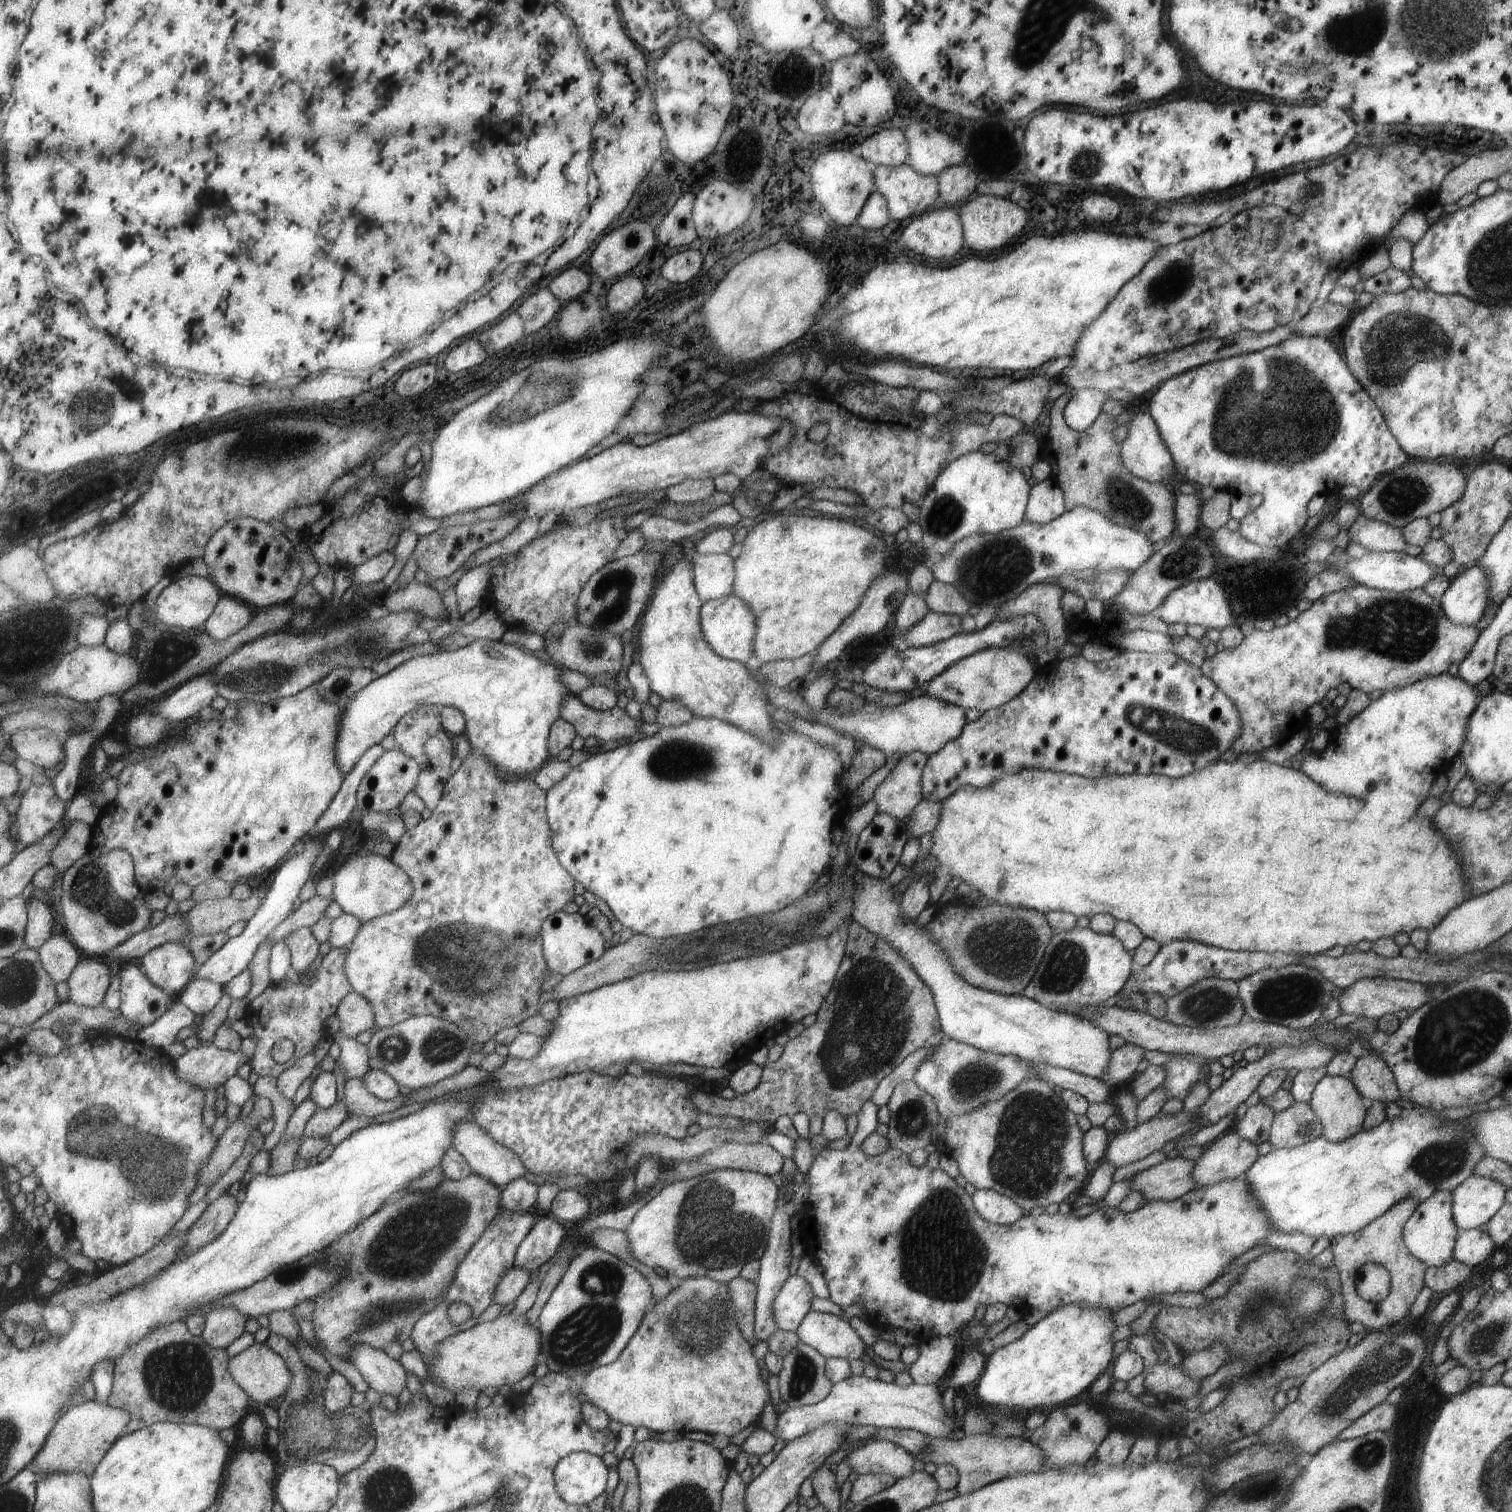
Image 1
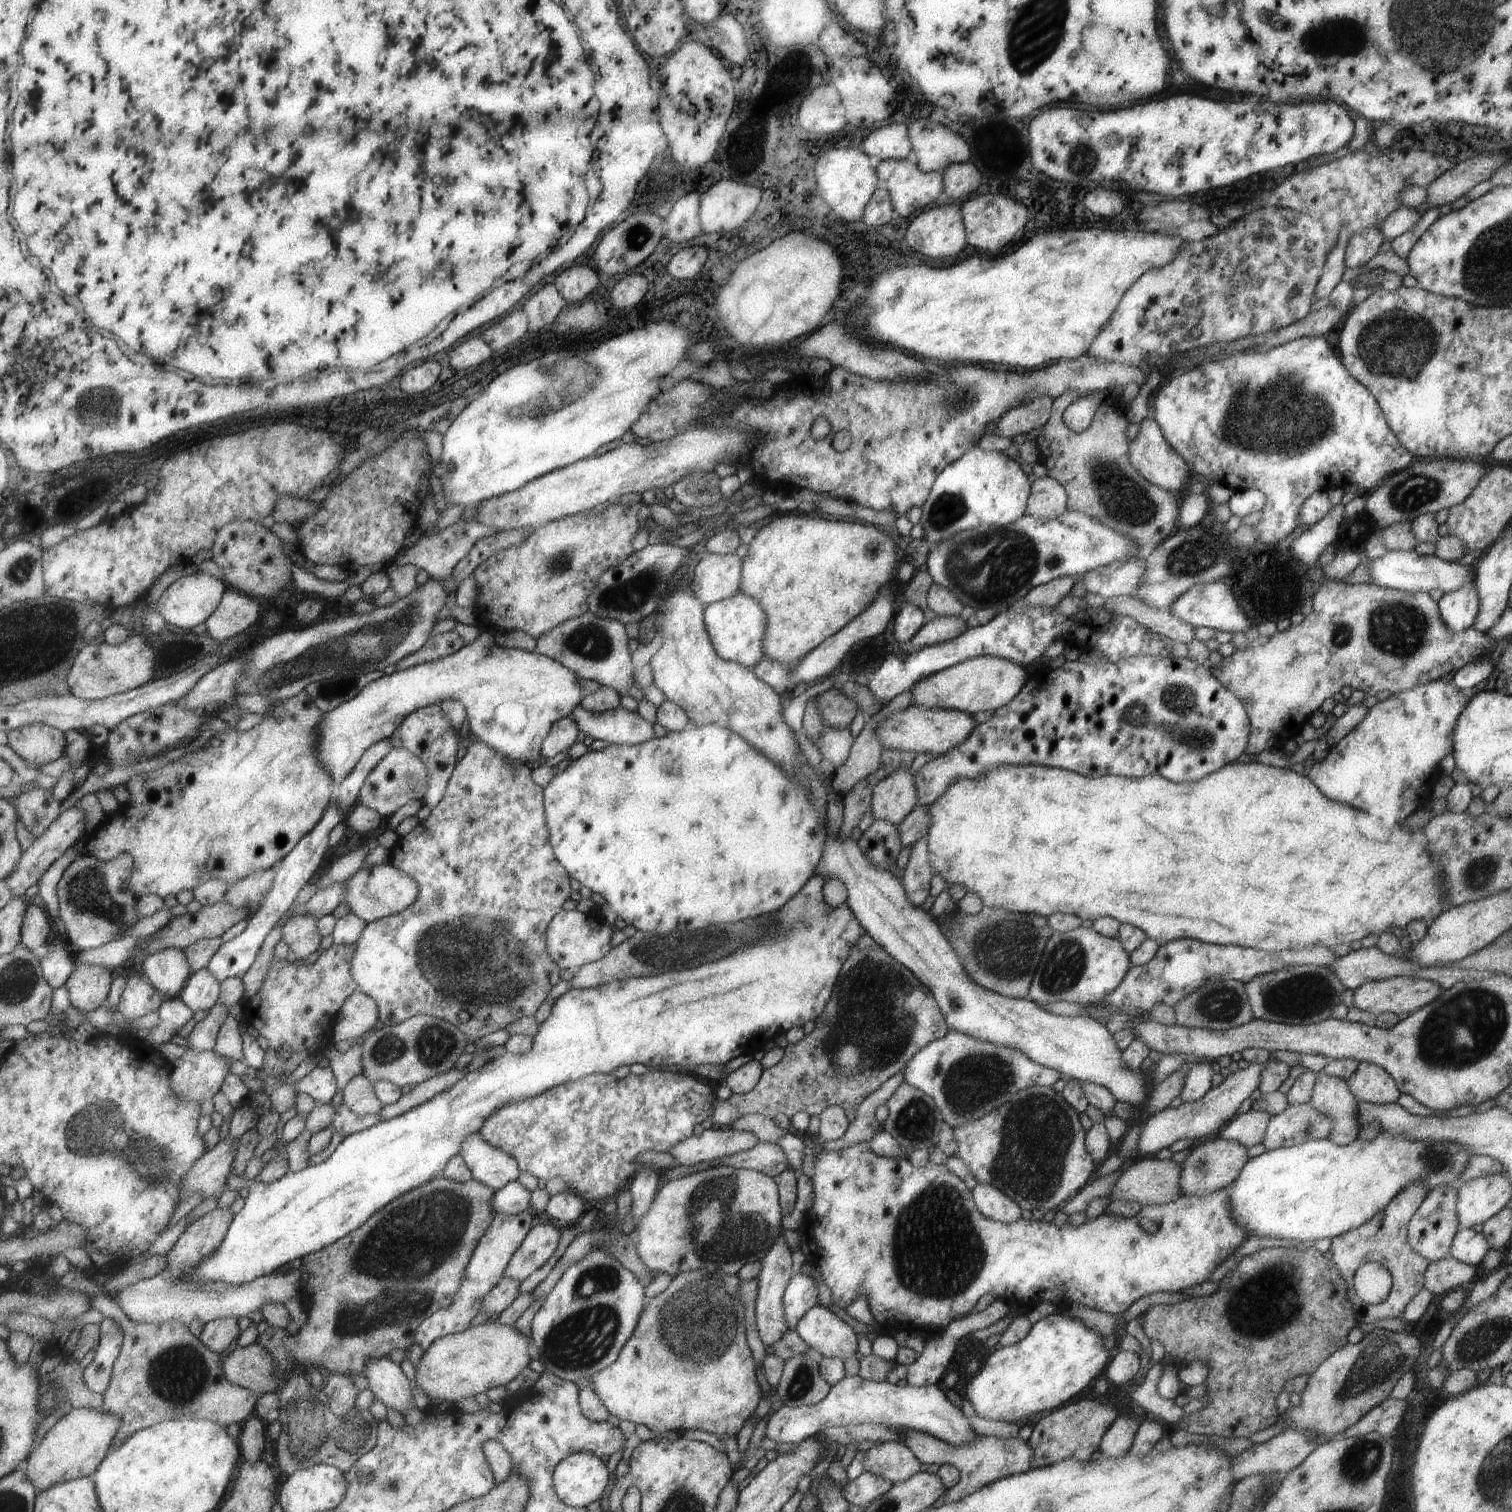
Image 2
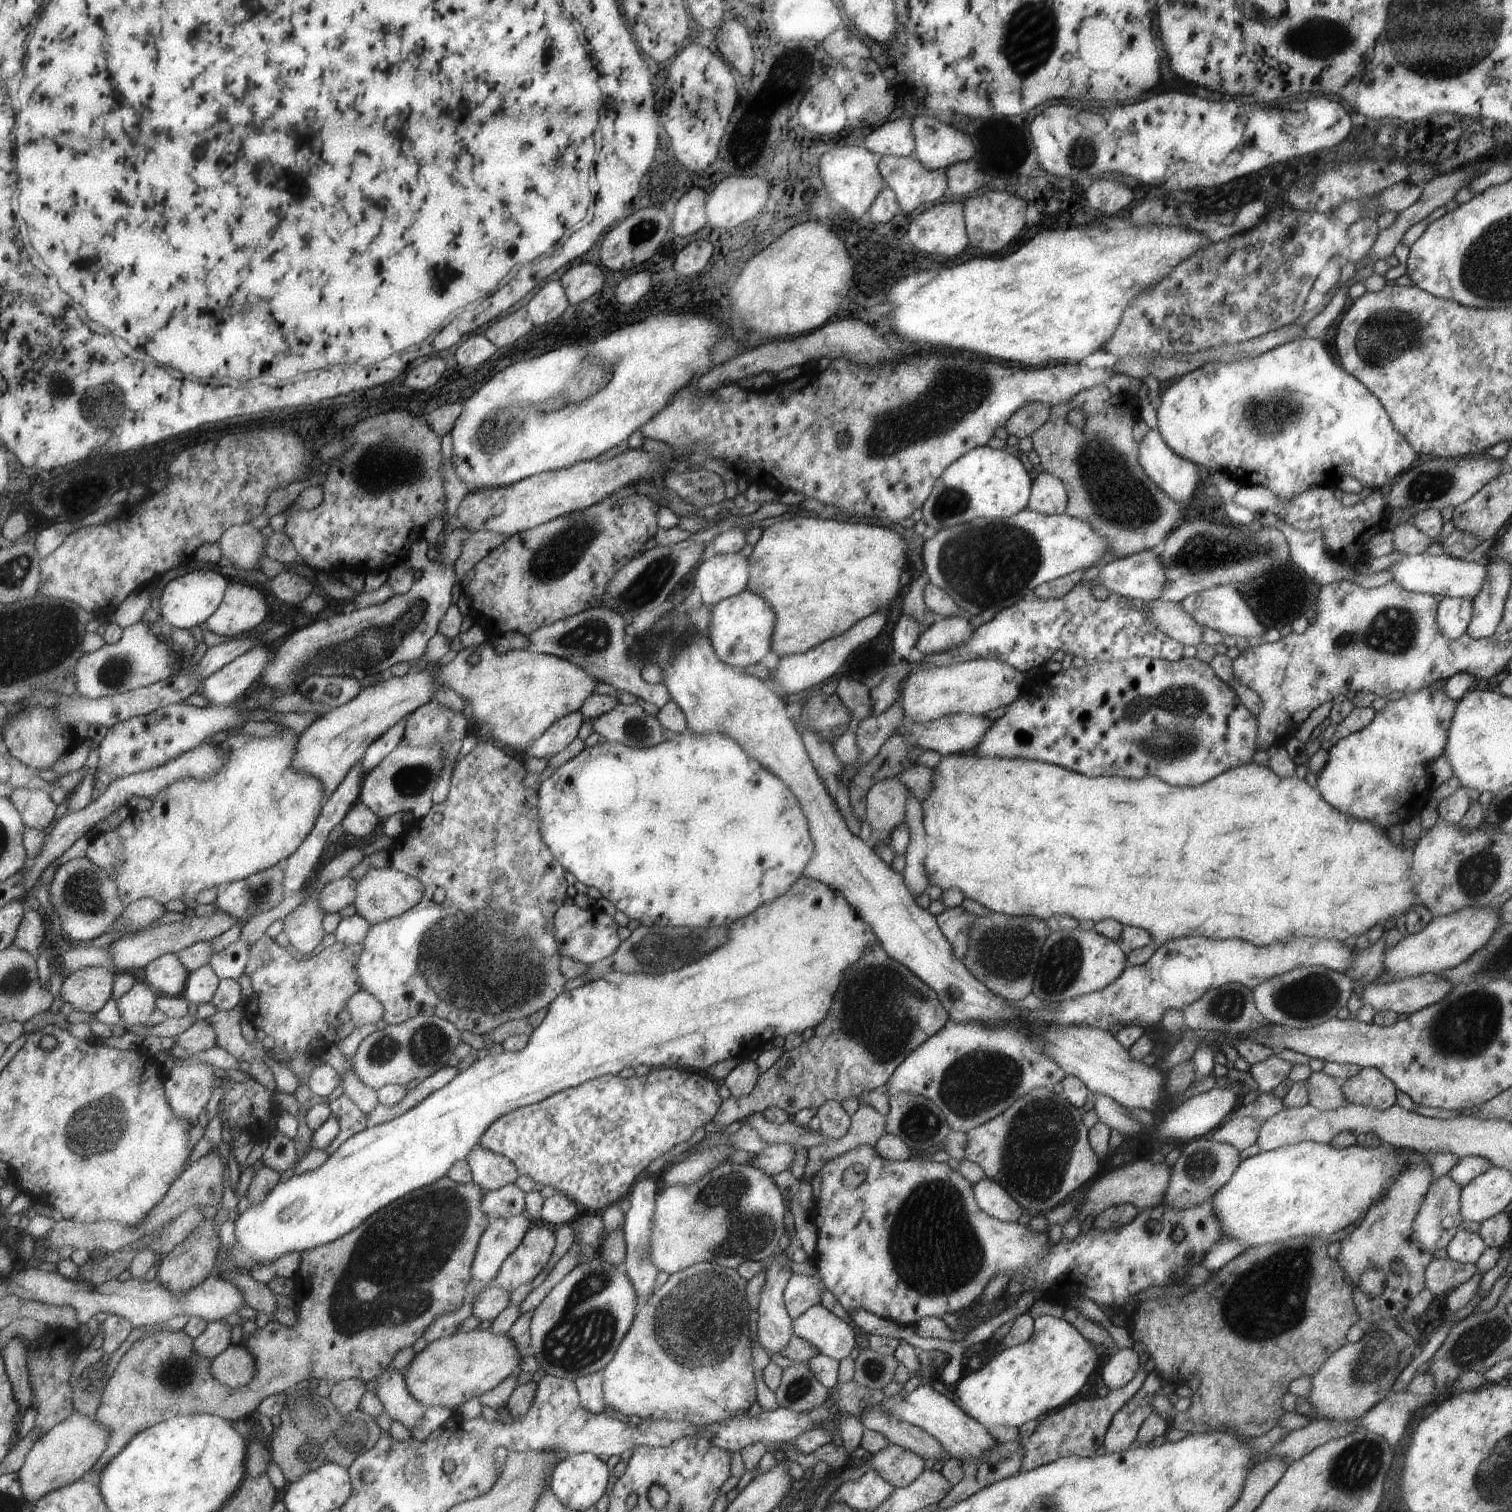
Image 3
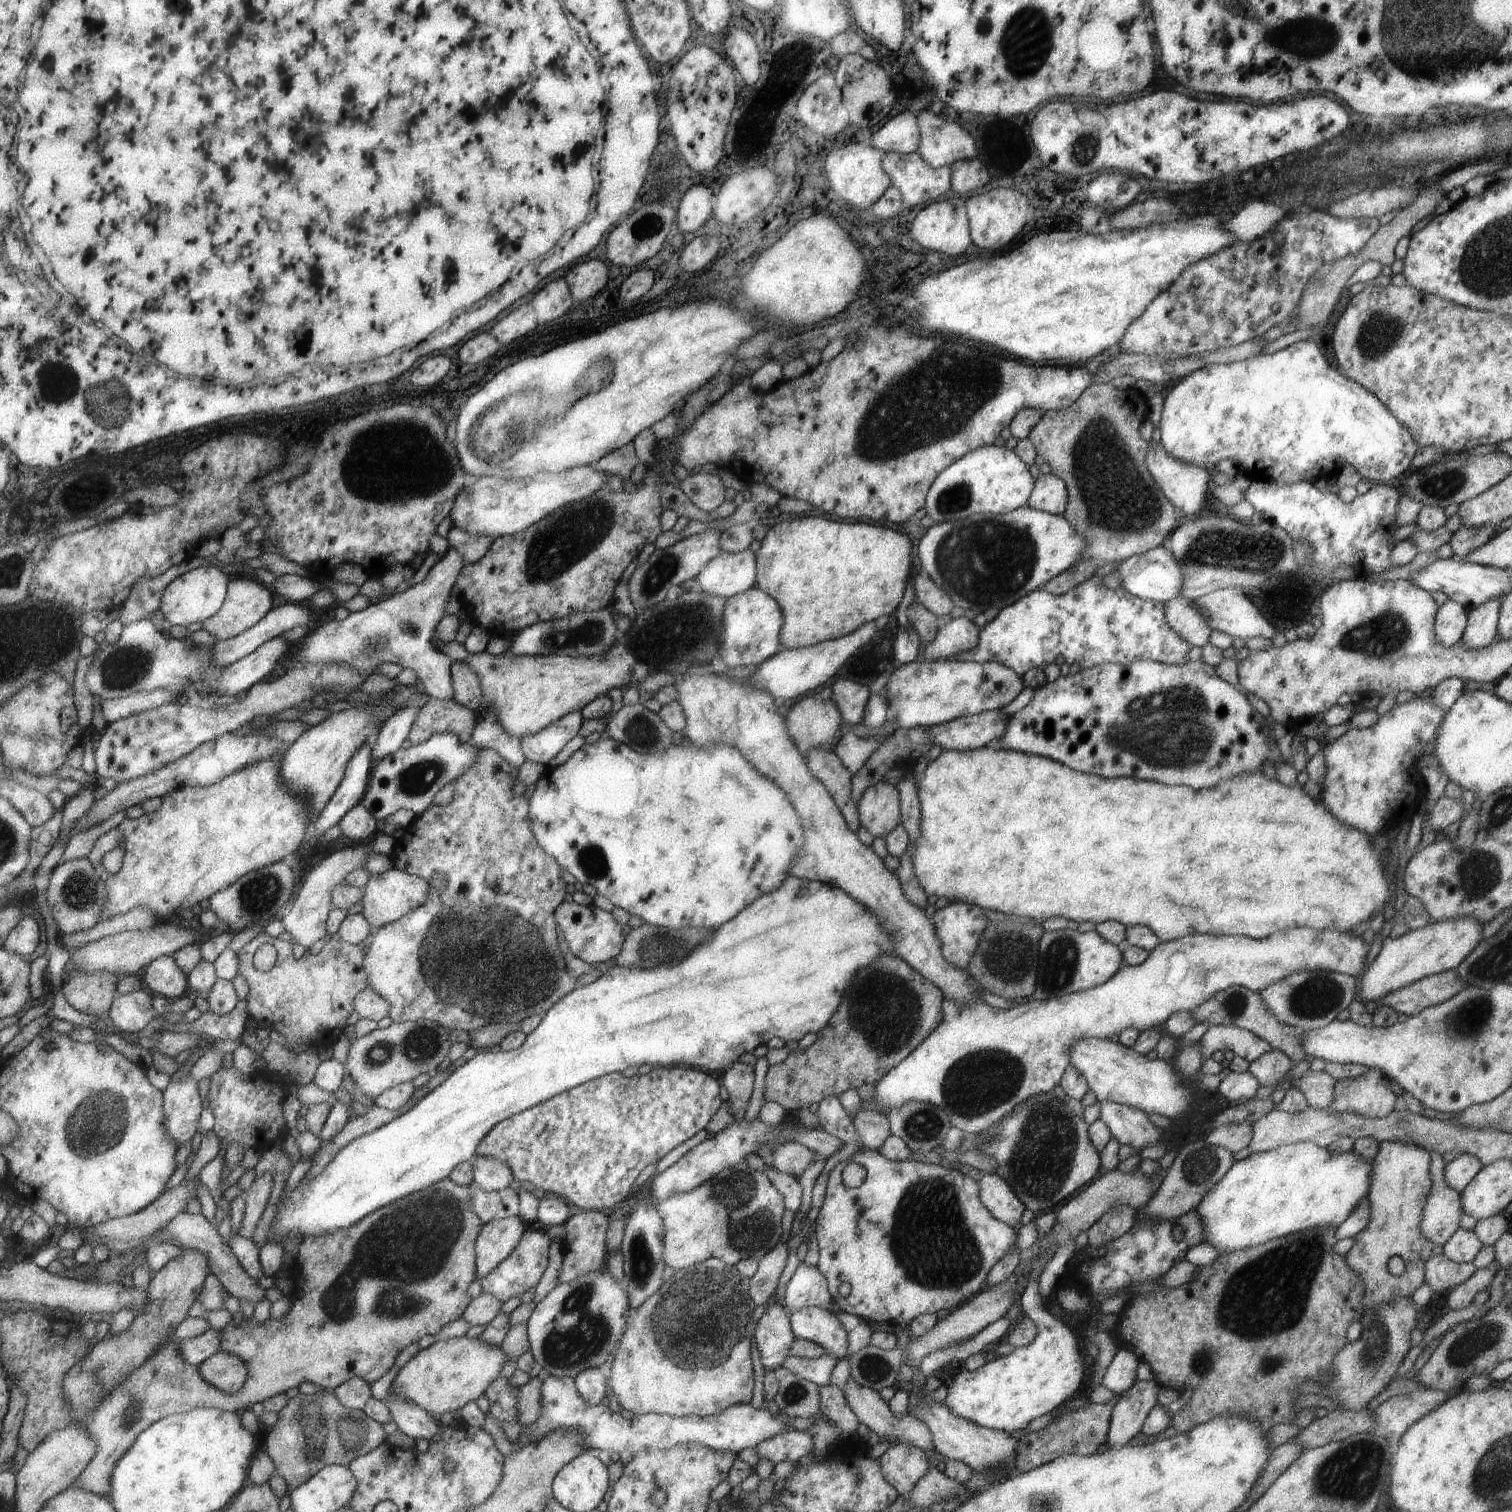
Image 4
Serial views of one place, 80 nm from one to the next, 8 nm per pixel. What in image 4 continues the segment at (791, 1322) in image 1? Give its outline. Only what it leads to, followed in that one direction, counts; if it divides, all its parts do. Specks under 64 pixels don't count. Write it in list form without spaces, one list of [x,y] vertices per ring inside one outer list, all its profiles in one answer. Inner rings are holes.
[[[803,1261],[797,1265],[787,1282],[781,1303],[786,1311],[801,1307],[819,1307],[827,1311],[834,1304],[823,1274],[816,1266],[807,1266]]]

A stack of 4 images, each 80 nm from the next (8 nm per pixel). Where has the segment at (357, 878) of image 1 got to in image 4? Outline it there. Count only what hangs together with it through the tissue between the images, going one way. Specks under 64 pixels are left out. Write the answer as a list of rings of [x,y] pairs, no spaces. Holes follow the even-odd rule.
[[[392,868],[383,874],[371,875],[364,891],[363,914],[375,929],[398,921],[430,900],[430,887],[427,879],[397,868]]]

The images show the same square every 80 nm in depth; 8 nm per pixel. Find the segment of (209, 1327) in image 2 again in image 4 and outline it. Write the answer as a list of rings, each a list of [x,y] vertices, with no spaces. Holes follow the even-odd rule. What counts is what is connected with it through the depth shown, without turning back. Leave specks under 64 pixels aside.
[[[210,1328],[201,1336],[190,1339],[180,1339],[178,1345],[181,1356],[189,1364],[199,1366],[220,1350],[221,1333],[219,1329],[215,1330]]]

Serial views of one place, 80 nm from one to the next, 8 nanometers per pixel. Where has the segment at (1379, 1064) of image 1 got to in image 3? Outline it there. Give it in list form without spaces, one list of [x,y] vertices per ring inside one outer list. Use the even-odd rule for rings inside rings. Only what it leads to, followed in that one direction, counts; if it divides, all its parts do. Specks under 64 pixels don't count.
[[[1362,1069],[1351,1078],[1339,1082],[1344,1102],[1384,1111],[1395,1105],[1396,1086],[1380,1070]]]

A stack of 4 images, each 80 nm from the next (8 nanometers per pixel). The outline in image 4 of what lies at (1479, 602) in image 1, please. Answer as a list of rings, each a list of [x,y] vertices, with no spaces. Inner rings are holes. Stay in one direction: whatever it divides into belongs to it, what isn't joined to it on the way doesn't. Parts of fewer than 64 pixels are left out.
[[[1451,599],[1438,606],[1433,623],[1433,632],[1438,643],[1450,647],[1459,641],[1466,627],[1467,617],[1467,610]]]

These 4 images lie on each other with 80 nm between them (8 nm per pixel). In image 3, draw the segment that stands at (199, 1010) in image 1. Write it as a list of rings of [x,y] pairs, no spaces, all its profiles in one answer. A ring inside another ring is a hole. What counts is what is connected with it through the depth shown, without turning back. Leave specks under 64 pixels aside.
[[[209,962],[190,973],[183,996],[191,1002],[192,1006],[212,1002],[221,981],[222,979]]]

